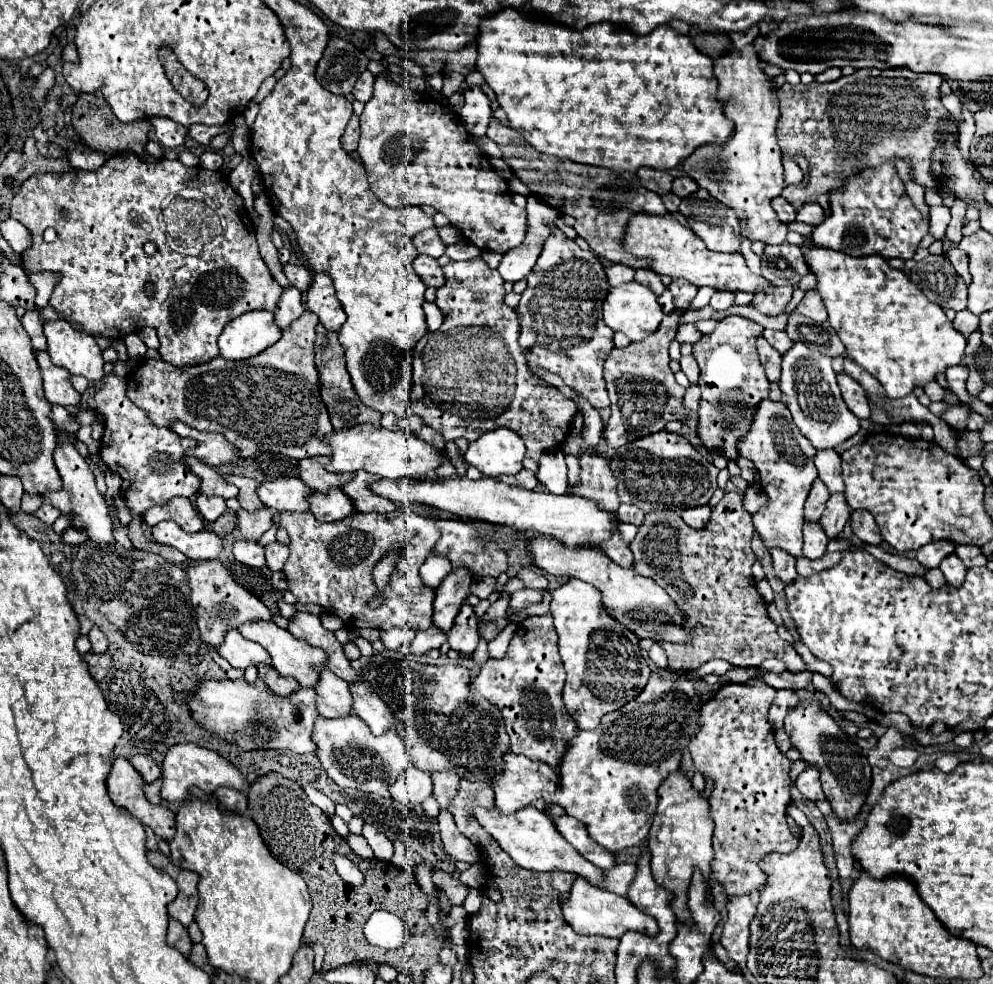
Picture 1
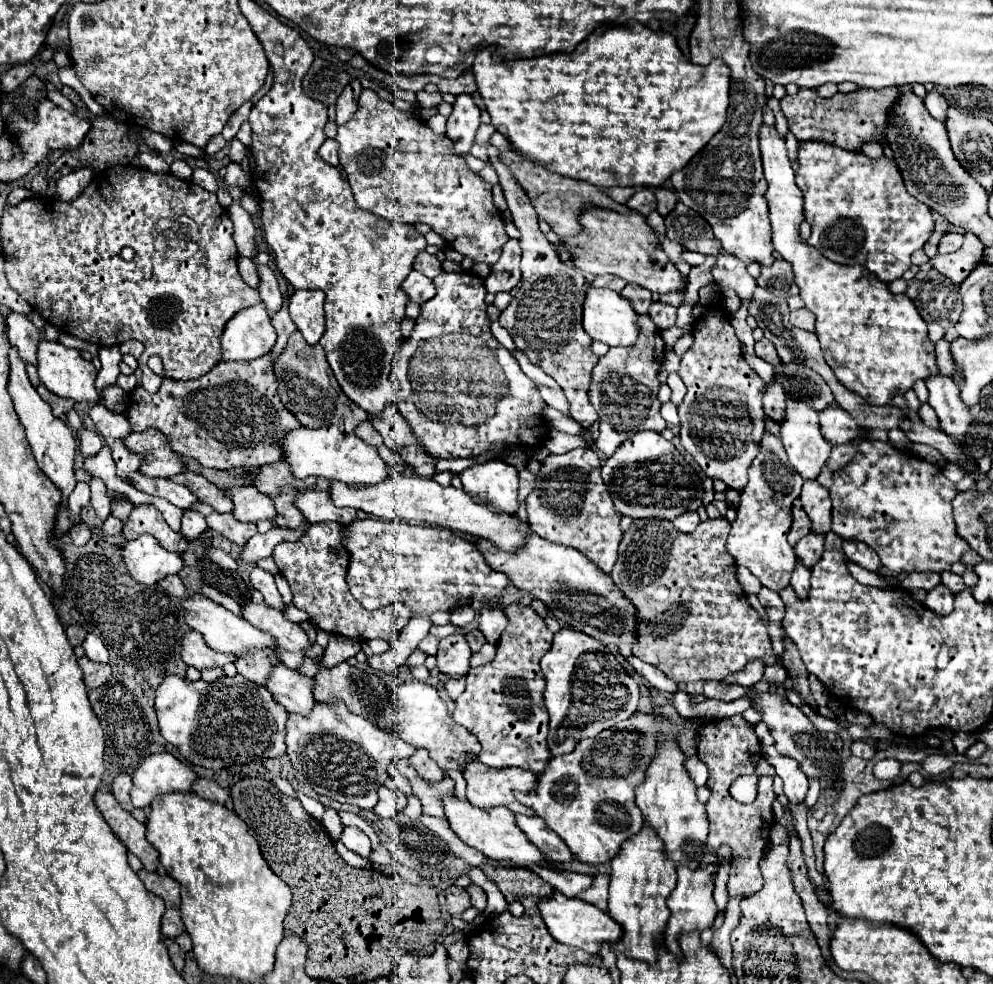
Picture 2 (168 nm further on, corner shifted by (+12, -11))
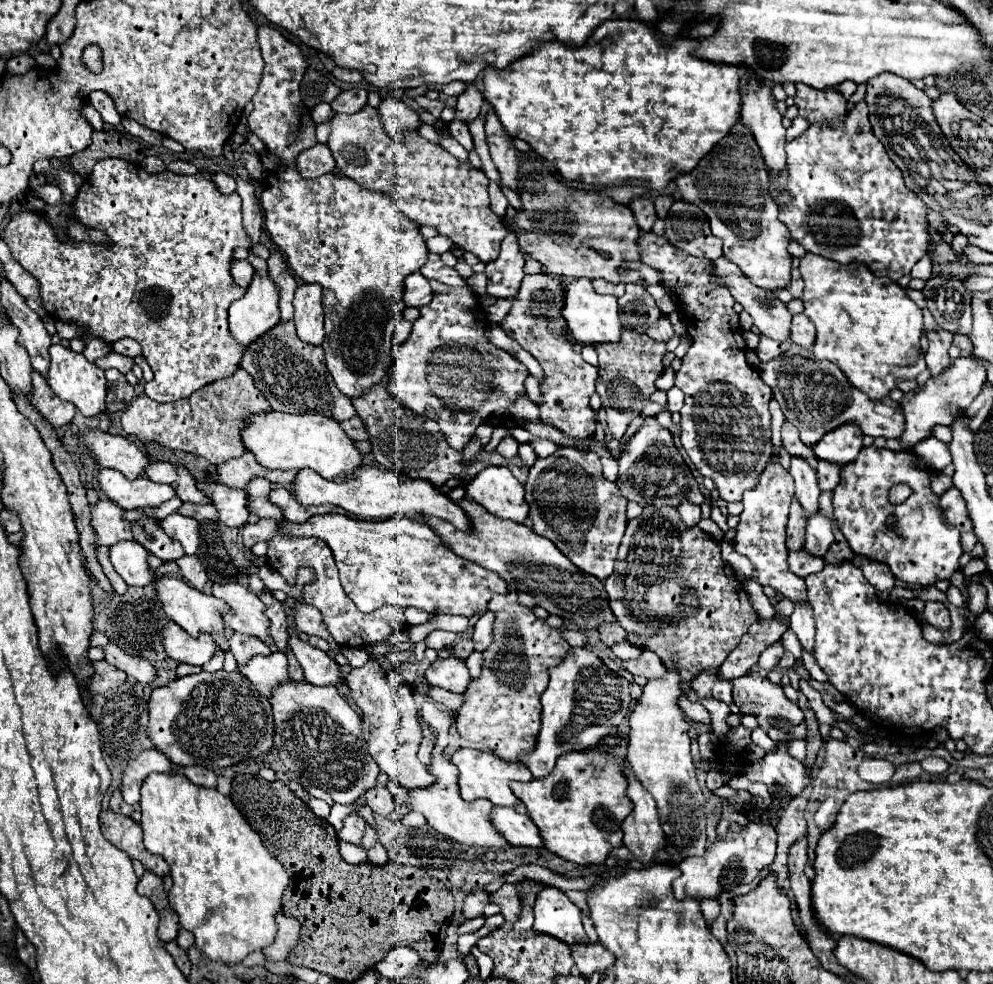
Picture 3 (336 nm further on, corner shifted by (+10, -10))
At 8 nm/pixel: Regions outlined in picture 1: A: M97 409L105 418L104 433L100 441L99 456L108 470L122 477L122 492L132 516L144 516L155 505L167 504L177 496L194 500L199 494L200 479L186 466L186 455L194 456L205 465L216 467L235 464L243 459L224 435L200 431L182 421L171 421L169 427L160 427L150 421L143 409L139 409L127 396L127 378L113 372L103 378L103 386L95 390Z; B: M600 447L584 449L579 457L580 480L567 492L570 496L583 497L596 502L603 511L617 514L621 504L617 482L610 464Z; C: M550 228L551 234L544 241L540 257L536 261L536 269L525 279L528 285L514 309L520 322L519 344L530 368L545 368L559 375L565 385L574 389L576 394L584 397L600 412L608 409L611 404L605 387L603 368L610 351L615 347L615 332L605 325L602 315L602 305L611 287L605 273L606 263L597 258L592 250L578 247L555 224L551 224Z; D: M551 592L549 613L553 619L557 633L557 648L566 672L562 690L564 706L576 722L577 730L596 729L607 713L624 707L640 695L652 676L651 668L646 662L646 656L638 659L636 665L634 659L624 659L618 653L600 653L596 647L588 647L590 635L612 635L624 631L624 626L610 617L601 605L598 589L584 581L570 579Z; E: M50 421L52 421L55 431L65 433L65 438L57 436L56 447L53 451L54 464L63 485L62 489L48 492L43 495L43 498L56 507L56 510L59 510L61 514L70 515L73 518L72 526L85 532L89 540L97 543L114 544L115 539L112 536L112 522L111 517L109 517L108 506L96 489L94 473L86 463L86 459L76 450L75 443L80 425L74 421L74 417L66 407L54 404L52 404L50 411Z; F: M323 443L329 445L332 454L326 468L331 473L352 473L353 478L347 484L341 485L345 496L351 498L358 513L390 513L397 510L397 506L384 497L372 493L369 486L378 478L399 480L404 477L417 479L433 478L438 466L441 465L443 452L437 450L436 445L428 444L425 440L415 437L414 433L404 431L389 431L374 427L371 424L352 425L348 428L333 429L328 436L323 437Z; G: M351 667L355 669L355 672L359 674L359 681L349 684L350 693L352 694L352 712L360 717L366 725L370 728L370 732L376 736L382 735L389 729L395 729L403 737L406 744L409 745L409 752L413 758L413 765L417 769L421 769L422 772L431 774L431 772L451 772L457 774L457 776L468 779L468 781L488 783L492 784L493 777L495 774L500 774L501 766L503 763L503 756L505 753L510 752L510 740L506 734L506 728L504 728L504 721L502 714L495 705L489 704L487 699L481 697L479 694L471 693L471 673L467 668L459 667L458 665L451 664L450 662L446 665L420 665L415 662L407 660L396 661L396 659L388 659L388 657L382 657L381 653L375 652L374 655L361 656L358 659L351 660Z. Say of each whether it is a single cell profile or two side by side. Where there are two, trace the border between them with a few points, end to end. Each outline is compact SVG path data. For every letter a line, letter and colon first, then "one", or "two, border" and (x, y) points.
A: two, border (168, 427), (177, 435), (192, 438), (196, 442), (194, 447), (185, 452), (186, 454)
B: one
C: one
D: one
E: one
F: two, border (353, 474), (360, 469), (371, 472), (379, 477)
G: one

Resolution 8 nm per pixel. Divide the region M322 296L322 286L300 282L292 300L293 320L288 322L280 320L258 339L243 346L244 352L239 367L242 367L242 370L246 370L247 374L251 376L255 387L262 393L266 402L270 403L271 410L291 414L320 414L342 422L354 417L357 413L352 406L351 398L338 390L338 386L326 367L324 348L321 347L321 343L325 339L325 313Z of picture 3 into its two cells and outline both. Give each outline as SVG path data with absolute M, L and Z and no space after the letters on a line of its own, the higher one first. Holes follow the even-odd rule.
M300 282L292 300L293 321L304 343L321 345L325 339L325 313L322 286Z
M293 320L279 321L252 343L243 346L239 363L251 376L271 410L291 414L313 413L342 422L357 415L352 400L338 390L326 367L324 348L304 343L297 335Z

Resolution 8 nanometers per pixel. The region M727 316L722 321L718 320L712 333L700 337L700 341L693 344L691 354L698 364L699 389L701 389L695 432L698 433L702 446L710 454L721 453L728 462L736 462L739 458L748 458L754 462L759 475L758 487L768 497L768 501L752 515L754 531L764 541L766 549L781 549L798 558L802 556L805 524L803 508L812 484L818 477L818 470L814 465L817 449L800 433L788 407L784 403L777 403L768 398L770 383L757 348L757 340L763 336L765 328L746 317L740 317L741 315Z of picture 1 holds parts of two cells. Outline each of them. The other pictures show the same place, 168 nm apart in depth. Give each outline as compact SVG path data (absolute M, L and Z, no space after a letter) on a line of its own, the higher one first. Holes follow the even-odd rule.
M741 315L727 316L718 320L712 333L693 344L691 354L698 364L701 389L695 432L710 454L721 453L728 462L736 462L741 458L737 446L751 430L757 406L768 398L770 383L757 348L757 340L765 328Z
M769 398L762 400L757 406L752 428L741 438L737 448L741 458L754 462L759 475L758 487L768 497L768 501L752 515L755 533L764 541L766 549L781 549L792 557L801 557L805 524L803 508L812 484L818 477L814 465L817 449L800 433L788 407Z

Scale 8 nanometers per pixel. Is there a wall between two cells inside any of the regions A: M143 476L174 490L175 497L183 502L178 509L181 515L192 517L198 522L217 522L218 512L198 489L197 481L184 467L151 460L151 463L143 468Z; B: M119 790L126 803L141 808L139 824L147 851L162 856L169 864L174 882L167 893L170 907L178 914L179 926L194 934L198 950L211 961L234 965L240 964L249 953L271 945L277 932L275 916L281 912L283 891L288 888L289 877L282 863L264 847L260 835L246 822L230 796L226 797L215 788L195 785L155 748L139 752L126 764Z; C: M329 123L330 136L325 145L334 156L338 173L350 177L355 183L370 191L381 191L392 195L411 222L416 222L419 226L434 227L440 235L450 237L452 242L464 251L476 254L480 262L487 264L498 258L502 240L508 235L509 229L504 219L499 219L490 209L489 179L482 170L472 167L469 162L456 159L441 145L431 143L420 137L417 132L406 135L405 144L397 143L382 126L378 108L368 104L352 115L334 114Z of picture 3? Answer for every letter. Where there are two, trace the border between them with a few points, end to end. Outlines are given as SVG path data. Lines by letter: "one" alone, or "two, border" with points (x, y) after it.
A: two, border (183, 502), (191, 501), (210, 504)
B: two, border (177, 770), (174, 772), (151, 772), (148, 774), (141, 781), (138, 804)
C: one

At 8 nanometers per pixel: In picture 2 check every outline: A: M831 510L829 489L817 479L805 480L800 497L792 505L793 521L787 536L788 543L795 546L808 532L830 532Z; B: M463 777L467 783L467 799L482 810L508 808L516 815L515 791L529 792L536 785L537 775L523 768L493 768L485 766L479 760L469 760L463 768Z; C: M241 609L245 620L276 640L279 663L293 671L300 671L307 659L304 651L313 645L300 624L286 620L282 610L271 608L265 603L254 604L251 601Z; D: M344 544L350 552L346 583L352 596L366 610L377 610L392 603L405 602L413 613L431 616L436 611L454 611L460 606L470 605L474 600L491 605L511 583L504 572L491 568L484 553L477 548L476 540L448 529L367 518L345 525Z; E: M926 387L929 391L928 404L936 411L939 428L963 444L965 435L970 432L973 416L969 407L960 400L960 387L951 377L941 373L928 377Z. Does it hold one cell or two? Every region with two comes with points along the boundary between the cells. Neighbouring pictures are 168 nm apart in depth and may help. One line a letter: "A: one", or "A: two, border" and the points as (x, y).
A: two, border (799, 498), (803, 510), (811, 522), (811, 531)
B: one
C: one
D: one
E: one

